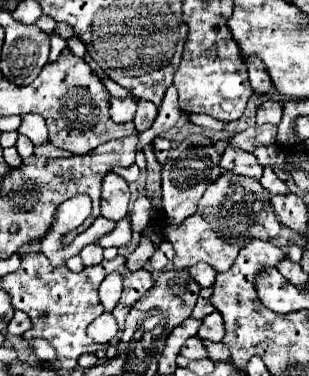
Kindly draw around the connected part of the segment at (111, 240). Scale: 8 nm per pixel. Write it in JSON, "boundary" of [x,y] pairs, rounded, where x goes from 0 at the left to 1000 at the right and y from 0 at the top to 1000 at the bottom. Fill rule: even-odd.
{"boundary":[[[398,580],[398,585],[385,585],[372,596],[372,606],[346,628],[320,633],[320,649],[333,660],[353,660],[353,654],[379,654],[385,660],[385,654],[405,654],[417,638],[424,638],[424,596],[417,596],[411,580]]]}

